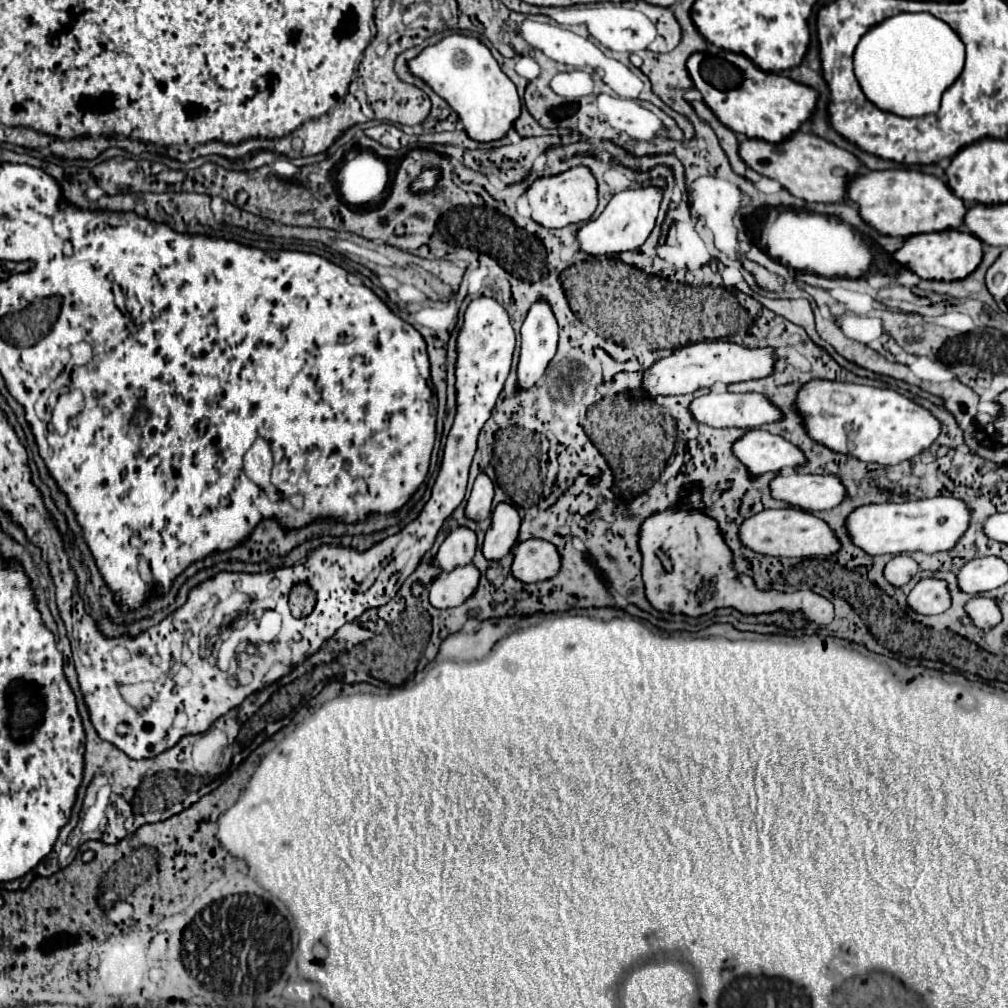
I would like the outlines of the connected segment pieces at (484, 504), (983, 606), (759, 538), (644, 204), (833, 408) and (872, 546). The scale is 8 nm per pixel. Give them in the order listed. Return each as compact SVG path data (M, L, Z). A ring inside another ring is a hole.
M479 474L465 504L465 516L469 520L483 522L491 512L491 500L493 500L493 482L489 480L487 474Z
M977 596L971 598L965 604L965 614L973 620L975 626L979 626L983 632L989 632L991 628L995 628L1001 622L1001 612L995 600L985 598L985 596Z
M781 508L781 510L761 510L751 518L743 520L739 528L739 540L745 548L767 554L767 556L791 556L791 558L811 558L827 556L839 550L839 542L833 530L811 512L801 508Z
M655 186L617 192L597 218L585 222L577 230L579 248L591 256L609 256L627 250L637 250L639 246L643 246L643 242L647 240L647 236L655 226L659 204L661 204L661 190Z
M813 378L799 388L795 406L811 440L827 446L829 450L851 454L853 458L881 466L913 458L917 452L931 446L939 436L937 418L933 418L923 406L889 388Z
M937 496L927 500L913 500L903 504L867 504L855 508L847 516L847 534L855 546L859 546L869 556L877 554L903 554L921 550L925 554L935 554L941 550L951 550L955 542L965 534L969 526L969 508L963 500Z

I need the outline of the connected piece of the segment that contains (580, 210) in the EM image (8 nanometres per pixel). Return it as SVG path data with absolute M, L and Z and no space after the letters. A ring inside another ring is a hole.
M577 166L565 174L551 176L551 178L539 178L533 182L533 186L525 192L529 198L533 220L539 222L545 228L563 228L573 222L589 220L597 206L597 182L595 176L585 166Z

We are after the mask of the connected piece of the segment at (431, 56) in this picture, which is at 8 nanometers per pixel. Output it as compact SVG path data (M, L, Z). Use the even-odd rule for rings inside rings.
M463 34L445 36L441 42L427 46L417 58L409 60L407 64L411 74L425 80L441 98L447 100L447 104L459 114L467 136L475 142L493 142L503 138L521 114L521 102L515 84L501 72L489 48L477 38ZM457 52L467 54L467 66L457 66Z

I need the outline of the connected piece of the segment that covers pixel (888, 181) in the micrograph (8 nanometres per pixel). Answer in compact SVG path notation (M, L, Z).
M859 170L847 182L847 200L857 204L859 216L879 234L909 238L911 234L939 232L963 224L967 206L943 180L919 170Z

